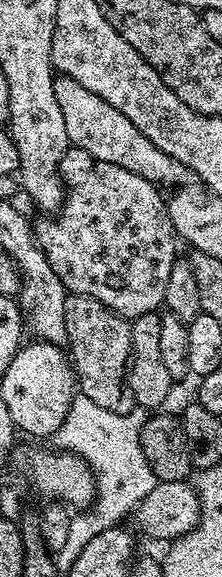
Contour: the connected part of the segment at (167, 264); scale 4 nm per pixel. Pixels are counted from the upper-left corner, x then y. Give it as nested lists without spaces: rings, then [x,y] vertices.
[[[74,146],[68,147],[66,154],[61,158],[59,176],[63,180],[65,189],[62,206],[54,213],[53,218],[43,218],[40,224],[34,225],[35,236],[39,240],[45,258],[49,258],[49,266],[53,266],[53,274],[57,274],[57,278],[61,278],[63,287],[67,289],[68,293],[97,298],[97,302],[101,302],[106,308],[113,310],[118,316],[124,316],[129,321],[136,320],[141,314],[159,312],[164,307],[163,299],[165,298],[165,286],[169,282],[169,270],[173,270],[177,259],[177,253],[175,253],[177,237],[174,228],[171,226],[171,219],[167,214],[165,196],[159,193],[162,191],[145,178],[133,174],[133,170],[113,166],[113,162],[101,162],[101,158],[93,158],[93,154]]]

